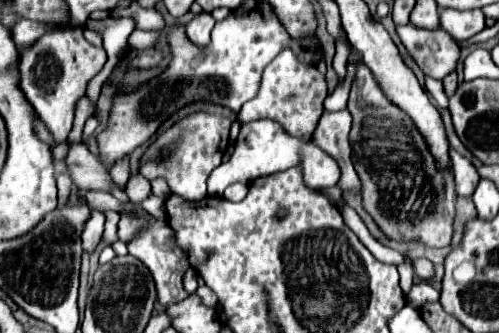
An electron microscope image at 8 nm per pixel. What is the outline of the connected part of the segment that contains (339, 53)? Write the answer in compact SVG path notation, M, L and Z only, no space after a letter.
M343 39L336 40L336 54L332 66L338 76L338 84L342 83L346 76L346 65L349 56L349 48Z

